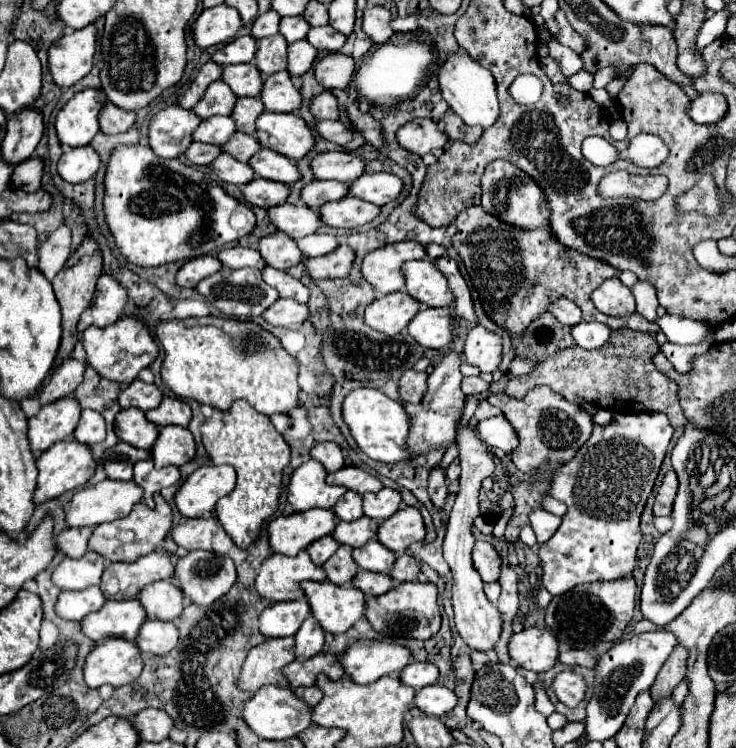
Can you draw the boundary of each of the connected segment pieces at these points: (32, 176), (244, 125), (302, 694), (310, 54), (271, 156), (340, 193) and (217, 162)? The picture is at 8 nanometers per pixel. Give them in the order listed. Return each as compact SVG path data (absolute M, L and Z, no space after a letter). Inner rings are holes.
M33 156L27 162L15 166L11 174L11 186L13 190L35 192L41 186L41 176L43 176L43 160Z
M237 98L231 112L237 132L255 134L255 118L261 112L263 112L263 102L259 102L259 98Z
M311 686L311 688L299 688L295 690L295 696L305 700L307 706L317 706L317 702L323 698L323 692L317 688L317 686Z
M299 40L299 42L289 44L287 46L287 70L289 70L289 74L293 78L303 76L311 68L315 54L317 54L317 50L307 40Z
M261 148L255 156L249 158L247 164L255 170L257 176L267 180L275 180L283 184L293 184L299 180L297 166L289 158L283 158L281 154L275 154L267 148Z
M313 180L301 190L301 200L305 206L317 210L323 206L323 202L329 200L339 200L347 196L347 184L341 182L331 182L331 180Z
M219 154L209 168L213 170L213 174L221 180L221 182L229 182L229 184L237 184L243 186L247 184L255 174L251 174L251 168L243 162L235 162L235 158L231 158L229 154Z

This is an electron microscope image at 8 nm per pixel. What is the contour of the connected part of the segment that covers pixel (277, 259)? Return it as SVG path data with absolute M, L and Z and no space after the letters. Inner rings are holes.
M281 232L263 236L259 240L259 252L261 252L263 260L277 270L289 270L291 266L295 266L303 260L303 254L301 254L297 242L287 238Z

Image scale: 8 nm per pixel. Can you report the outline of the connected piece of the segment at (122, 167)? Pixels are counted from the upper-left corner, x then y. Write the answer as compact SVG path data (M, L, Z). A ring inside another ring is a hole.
M135 144L113 148L103 184L105 224L113 234L121 256L135 266L163 266L175 260L191 260L207 252L215 252L225 246L225 242L243 238L255 228L255 214L245 204L225 194L225 190L211 180L211 176L197 168L185 166L179 160L159 158L149 146Z

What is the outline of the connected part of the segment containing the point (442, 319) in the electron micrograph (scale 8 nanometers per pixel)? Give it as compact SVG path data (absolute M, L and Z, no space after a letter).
M451 308L419 310L409 322L407 332L425 348L445 350L451 344Z

